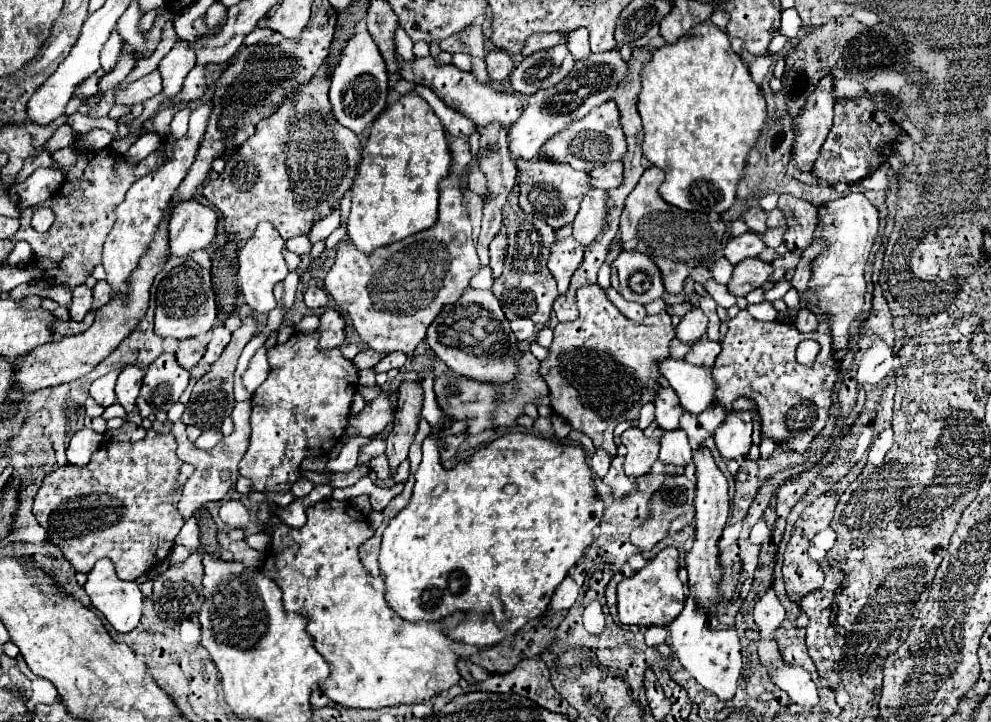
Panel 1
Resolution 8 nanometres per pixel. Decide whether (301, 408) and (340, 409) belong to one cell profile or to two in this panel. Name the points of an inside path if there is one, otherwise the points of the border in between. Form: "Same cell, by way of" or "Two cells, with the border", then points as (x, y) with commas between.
Same cell, by way of (308, 413)

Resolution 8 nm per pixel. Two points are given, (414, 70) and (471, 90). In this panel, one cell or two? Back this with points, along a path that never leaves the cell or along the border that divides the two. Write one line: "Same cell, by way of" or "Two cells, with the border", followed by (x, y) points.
Same cell, by way of (445, 76), (455, 91)

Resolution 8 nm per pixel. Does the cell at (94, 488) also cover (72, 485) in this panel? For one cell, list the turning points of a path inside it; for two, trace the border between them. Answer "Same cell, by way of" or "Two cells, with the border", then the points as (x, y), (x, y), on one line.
Same cell, by way of (84, 485)

